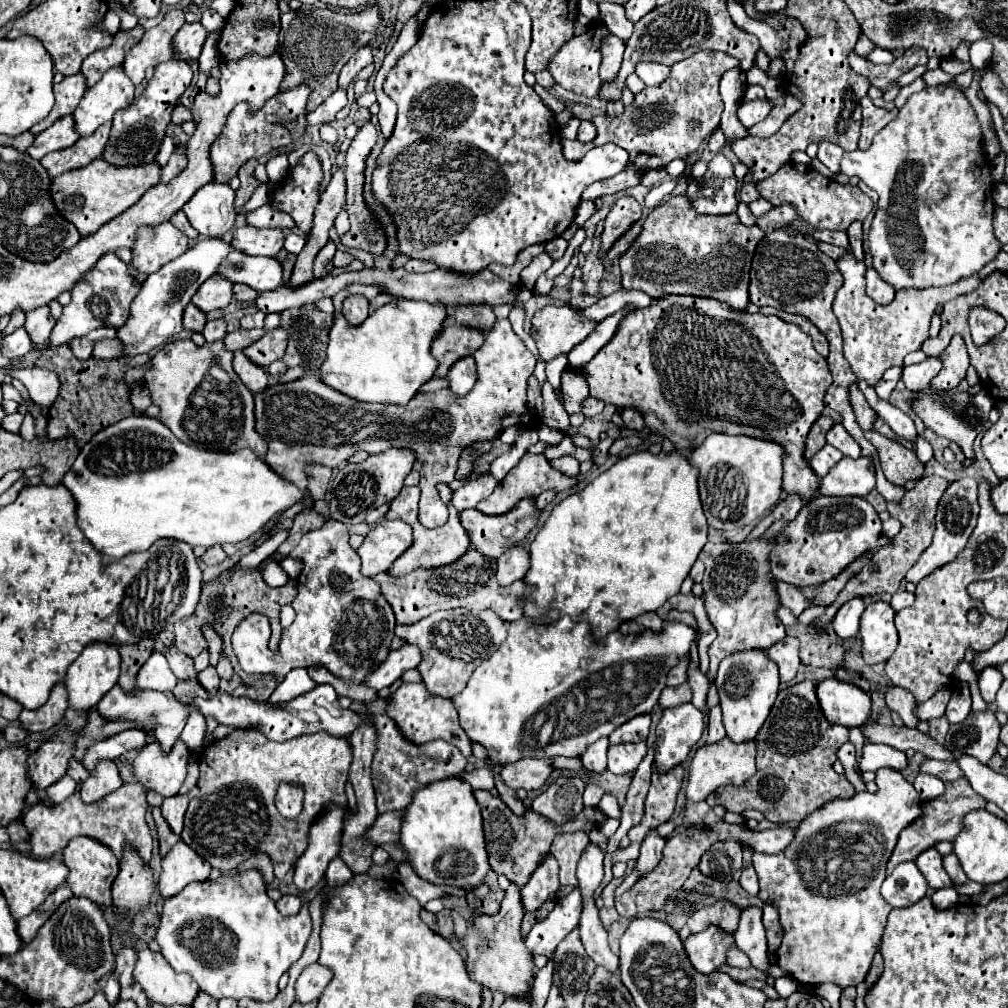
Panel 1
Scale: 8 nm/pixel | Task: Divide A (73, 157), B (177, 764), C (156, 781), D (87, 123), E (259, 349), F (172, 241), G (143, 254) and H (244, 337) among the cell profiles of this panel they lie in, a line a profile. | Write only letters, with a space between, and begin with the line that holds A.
A
B C
D
E
F G
H

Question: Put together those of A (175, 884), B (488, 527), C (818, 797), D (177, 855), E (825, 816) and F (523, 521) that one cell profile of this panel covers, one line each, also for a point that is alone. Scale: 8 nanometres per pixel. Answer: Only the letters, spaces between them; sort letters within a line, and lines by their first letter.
A D
B F
C
E

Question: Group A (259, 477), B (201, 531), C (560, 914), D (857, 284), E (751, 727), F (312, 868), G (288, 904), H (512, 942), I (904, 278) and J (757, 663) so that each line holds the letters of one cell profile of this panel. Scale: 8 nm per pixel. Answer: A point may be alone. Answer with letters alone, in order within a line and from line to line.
A B
C
D
E J
F
G
H
I

